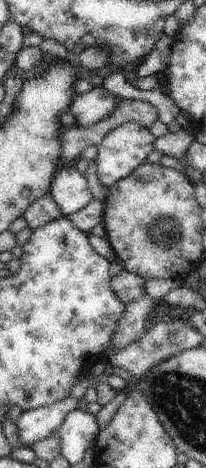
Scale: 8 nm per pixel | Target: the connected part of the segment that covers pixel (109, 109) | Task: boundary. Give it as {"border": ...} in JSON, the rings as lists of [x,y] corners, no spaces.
{"border":[[[94,87],[91,91],[83,93],[75,99],[75,103],[71,105],[71,113],[77,117],[79,121],[78,127],[91,127],[95,123],[99,123],[105,115],[109,117],[109,113],[113,113],[117,109],[117,103],[120,99],[114,97],[103,89],[103,87]]]}

